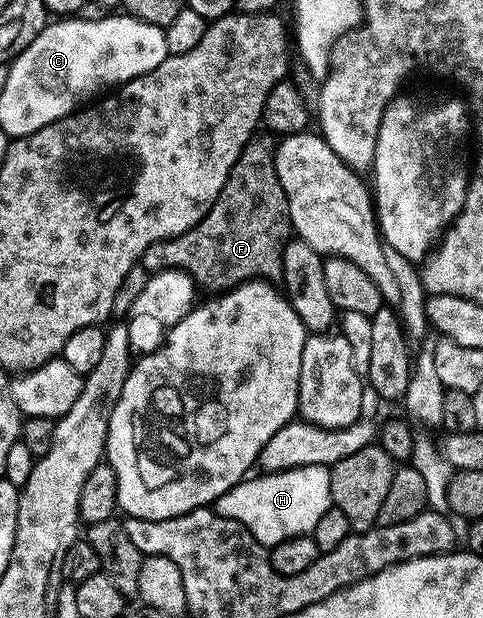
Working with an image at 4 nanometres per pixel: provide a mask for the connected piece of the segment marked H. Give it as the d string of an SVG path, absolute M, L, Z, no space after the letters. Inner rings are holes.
M303 466L257 475L257 478L245 477L244 481L230 488L230 492L216 501L214 509L224 518L245 526L254 540L265 548L277 546L282 540L299 534L311 534L322 514L332 506L332 472L327 466Z

